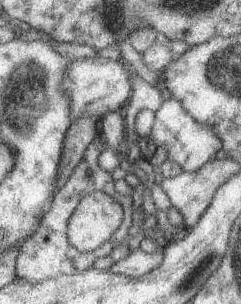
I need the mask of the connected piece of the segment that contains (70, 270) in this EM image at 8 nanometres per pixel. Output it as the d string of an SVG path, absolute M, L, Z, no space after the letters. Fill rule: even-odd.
M99 133L92 139L92 143L84 150L82 161L80 161L78 167L72 171L70 179L66 180L66 183L60 187L60 191L54 196L52 205L49 206L49 210L42 218L40 227L38 227L32 237L29 237L23 243L23 247L20 247L20 253L16 260L16 276L18 279L38 283L55 276L78 275L92 268L96 259L106 257L106 255L110 254L114 246L128 238L128 231L130 231L130 227L132 227L135 212L132 208L132 196L121 195L117 192L114 188L115 181L112 178L112 172L106 171L99 166L99 157L102 151L106 149L104 145L106 142L103 142L103 140L104 138L102 138ZM94 192L104 192L116 199L123 207L124 217L122 225L114 231L108 241L102 243L102 245L94 251L82 252L70 245L67 236L67 225L70 215L74 213L74 209L79 201L89 193Z

